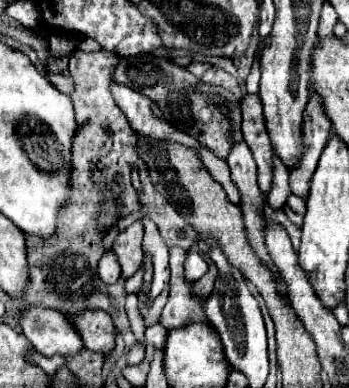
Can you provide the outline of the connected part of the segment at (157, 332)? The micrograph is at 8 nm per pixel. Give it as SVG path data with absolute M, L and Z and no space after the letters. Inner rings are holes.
M159 325L147 327L145 337L147 337L147 341L149 341L153 347L163 349L163 347L165 347L165 339L167 339L167 329L165 329L165 327L159 327Z

